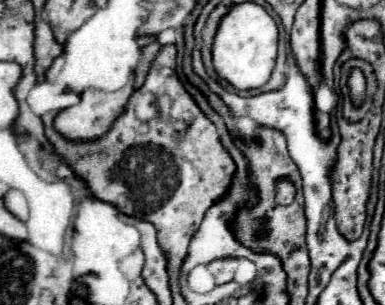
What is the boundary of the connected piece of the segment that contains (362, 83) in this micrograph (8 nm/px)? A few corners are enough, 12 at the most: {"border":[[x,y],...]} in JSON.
{"border":[[352,70],[348,84],[354,104],[364,100],[364,80],[360,70]]}

